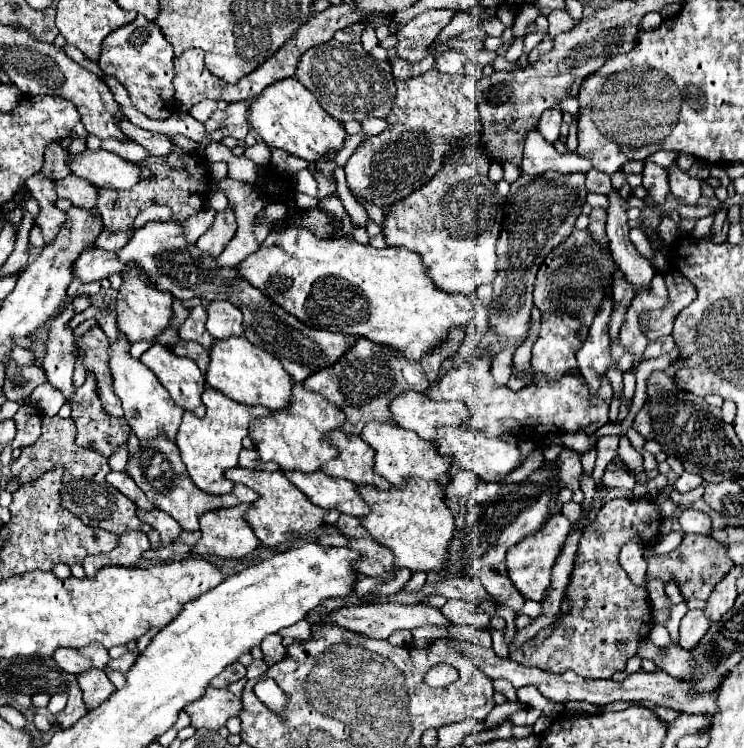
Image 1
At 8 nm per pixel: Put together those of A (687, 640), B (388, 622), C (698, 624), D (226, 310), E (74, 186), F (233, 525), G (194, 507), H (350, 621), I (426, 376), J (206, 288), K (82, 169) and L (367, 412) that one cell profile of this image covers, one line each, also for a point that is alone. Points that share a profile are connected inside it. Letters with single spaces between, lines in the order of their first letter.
A C
B H
D
E
F
G
I L
J
K

